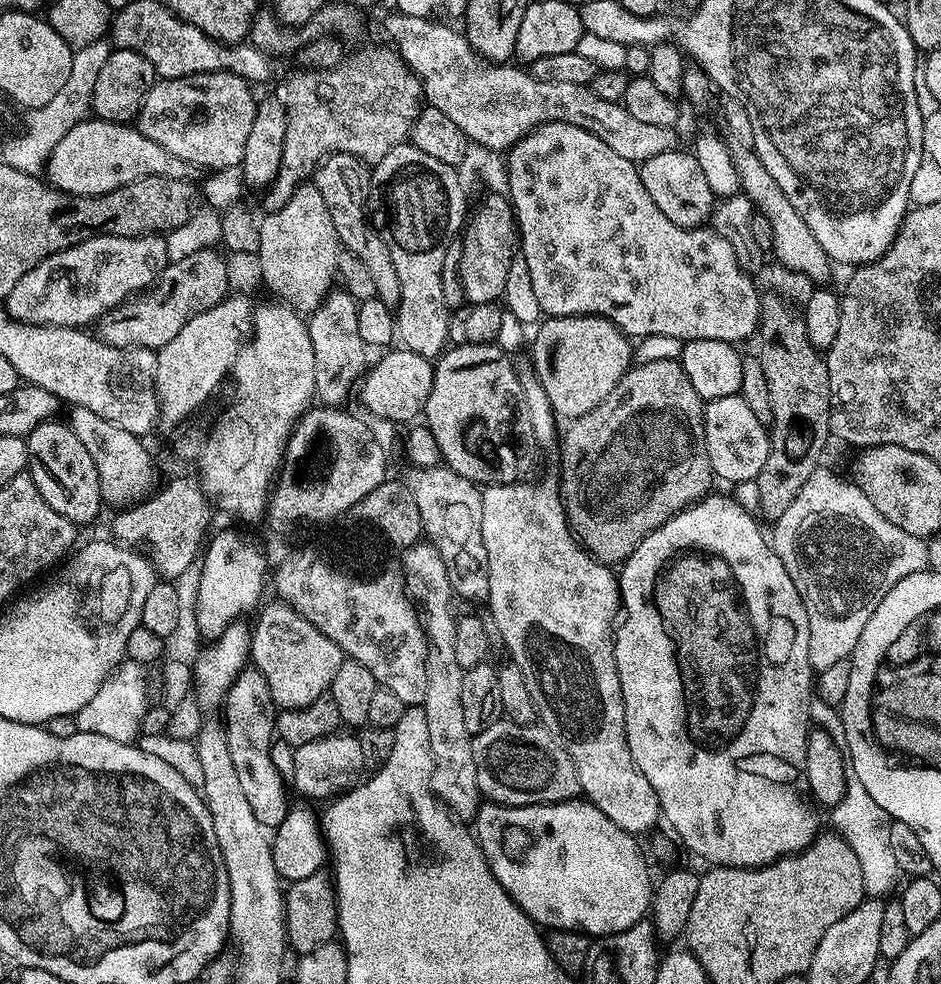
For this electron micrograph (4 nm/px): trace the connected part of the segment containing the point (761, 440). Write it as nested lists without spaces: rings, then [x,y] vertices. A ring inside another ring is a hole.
[[[738,394],[710,400],[704,405],[704,445],[712,475],[717,481],[744,484],[748,480],[749,483],[755,481],[762,466],[766,466],[768,428],[754,418],[754,410],[750,410]]]

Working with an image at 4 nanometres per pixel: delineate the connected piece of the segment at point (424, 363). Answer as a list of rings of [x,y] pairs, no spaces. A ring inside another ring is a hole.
[[[407,350],[392,351],[385,351],[381,355],[385,356],[364,372],[358,384],[358,396],[360,392],[360,400],[364,403],[365,410],[373,412],[380,420],[412,422],[423,413],[424,403],[432,385],[434,364],[427,356],[419,356]]]

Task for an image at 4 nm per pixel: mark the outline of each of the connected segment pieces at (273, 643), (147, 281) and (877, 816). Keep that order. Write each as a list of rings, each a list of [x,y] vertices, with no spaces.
[[[275,603],[264,604],[255,617],[260,632],[272,632],[272,636],[268,636],[264,644],[256,644],[256,638],[250,634],[249,659],[266,678],[277,709],[301,708],[331,689],[334,674],[346,657],[334,641],[318,630],[318,626],[306,622],[306,618],[299,616],[289,604]]]
[[[163,235],[95,236],[38,262],[10,290],[6,311],[13,320],[24,324],[83,329],[95,325],[125,300],[151,288],[167,263],[167,242]]]
[[[855,778],[849,779],[842,802],[831,805],[830,812],[833,824],[831,827],[836,835],[846,841],[850,850],[854,850],[858,866],[862,866],[862,886],[865,893],[872,898],[884,898],[887,892],[895,893],[901,883],[902,873],[890,847],[892,817],[886,814],[886,810],[882,810],[882,806],[878,806],[878,802],[874,802],[874,798],[870,798],[866,786],[862,786],[862,782]]]

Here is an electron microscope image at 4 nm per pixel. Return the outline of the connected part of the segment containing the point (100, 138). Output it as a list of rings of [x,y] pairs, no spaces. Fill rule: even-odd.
[[[89,118],[83,120],[74,130],[68,131],[54,146],[54,150],[48,158],[46,165],[47,183],[60,192],[65,192],[71,196],[97,196],[98,194],[110,194],[110,190],[118,190],[135,180],[141,180],[147,176],[161,176],[162,178],[178,178],[179,180],[188,180],[193,175],[192,165],[185,162],[182,158],[170,154],[170,150],[162,150],[158,142],[152,142],[142,134],[139,128],[131,123],[119,124],[109,120],[99,118]]]

